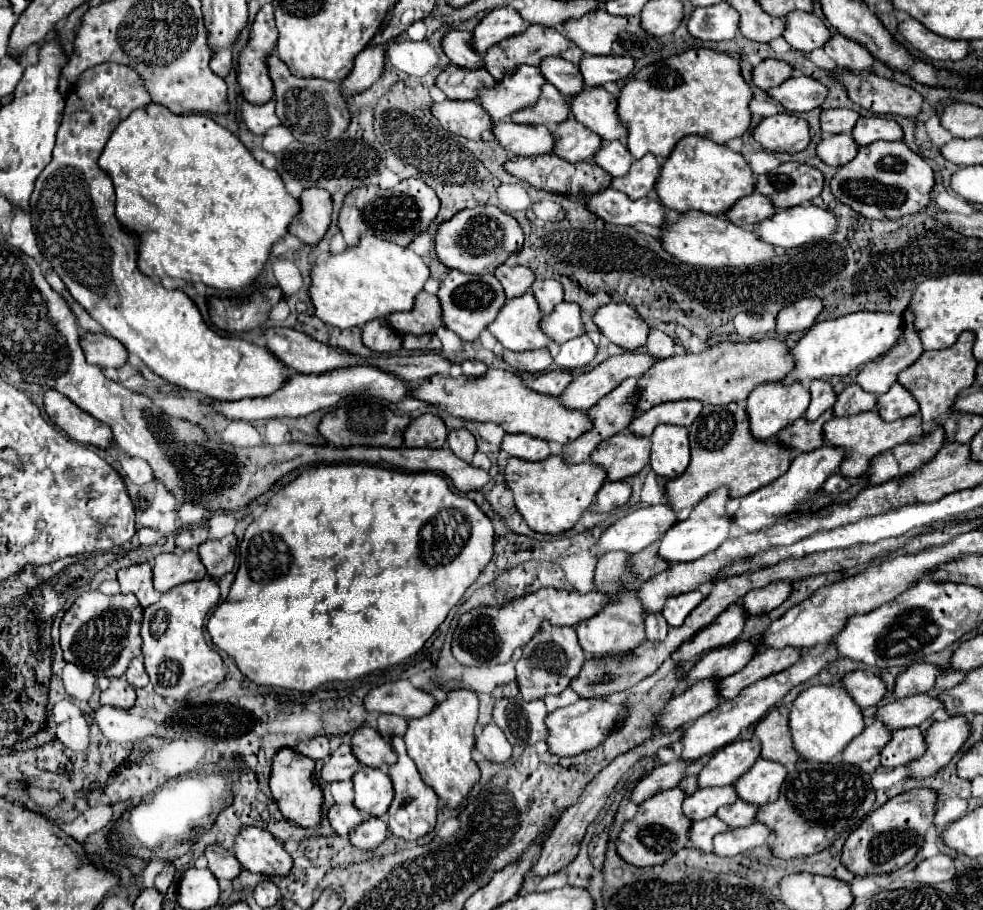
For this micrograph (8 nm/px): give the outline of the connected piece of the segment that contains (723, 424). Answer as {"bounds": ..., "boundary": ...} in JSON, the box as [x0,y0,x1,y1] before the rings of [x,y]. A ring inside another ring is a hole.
{"bounds":[665,403,793,511],"boundary":[[[729,403],[725,407],[703,405],[701,415],[689,429],[689,447],[689,467],[683,475],[669,479],[665,485],[667,505],[673,511],[695,507],[701,497],[719,487],[727,487],[733,499],[753,493],[759,487],[765,487],[767,483],[781,477],[793,459],[793,455],[785,455],[785,447],[777,447],[777,443],[753,443],[753,439],[749,439],[749,419],[743,405],[737,403]]]}

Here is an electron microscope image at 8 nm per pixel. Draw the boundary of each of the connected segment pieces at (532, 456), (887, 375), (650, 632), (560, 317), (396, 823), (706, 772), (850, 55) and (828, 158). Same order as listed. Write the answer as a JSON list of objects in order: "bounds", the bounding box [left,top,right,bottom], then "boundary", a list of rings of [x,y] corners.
[{"bounds":[501,435,551,463],"boundary":[[[505,435],[501,449],[511,457],[531,461],[531,463],[543,461],[551,455],[549,443],[545,443],[543,439],[533,439],[531,435]]]},{"bounds":[855,313,923,395],"boundary":[[[905,313],[905,319],[909,319],[907,327],[903,329],[901,337],[897,339],[895,347],[891,347],[885,355],[873,359],[871,363],[867,363],[855,377],[855,383],[873,395],[883,395],[885,391],[889,391],[889,387],[897,381],[895,375],[899,375],[899,371],[903,371],[905,367],[909,367],[911,363],[915,363],[915,359],[919,359],[919,355],[923,353],[921,341],[917,339],[915,331],[913,331],[913,315]]]},{"bounds":[645,613,667,641],"boundary":[[[661,613],[645,615],[645,635],[649,641],[663,641],[667,635],[667,623]]]},{"bounds":[541,301,585,345],"boundary":[[[563,301],[555,307],[555,311],[551,315],[547,315],[541,321],[541,327],[559,345],[569,339],[575,339],[585,333],[583,319],[581,319],[581,307],[577,303]]]},{"bounds":[389,737,437,839],"boundary":[[[393,737],[391,739],[393,749],[397,751],[399,759],[393,767],[389,767],[389,775],[395,787],[395,799],[389,807],[389,831],[393,837],[403,837],[403,839],[419,839],[425,837],[433,831],[435,827],[435,817],[437,817],[437,797],[433,795],[433,791],[429,791],[429,787],[425,787],[425,783],[421,783],[421,775],[417,775],[417,767],[413,763],[413,759],[409,759],[409,755],[405,753],[405,745],[401,737]]]},{"bounds":[699,739,761,787],"boundary":[[[747,739],[747,741],[733,741],[721,747],[711,761],[699,773],[701,787],[721,787],[733,785],[743,773],[751,769],[751,765],[761,755],[761,741]]]},{"bounds":[825,33,873,73],"boundary":[[[835,33],[829,41],[829,45],[825,45],[825,53],[841,69],[859,73],[859,71],[869,71],[873,67],[873,57],[869,55],[869,51],[865,47],[861,47],[857,41],[845,39],[839,33]]]},{"bounds":[817,135,859,167],"boundary":[[[831,135],[829,139],[823,139],[817,145],[817,155],[821,161],[825,161],[831,167],[841,167],[845,163],[849,163],[853,159],[853,155],[857,155],[859,145],[855,143],[855,139],[851,135]]]}]

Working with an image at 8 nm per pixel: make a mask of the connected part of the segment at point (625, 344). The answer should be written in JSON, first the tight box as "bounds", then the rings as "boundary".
{"bounds":[593,303,649,351],"boundary":[[[609,303],[601,307],[593,321],[605,337],[625,351],[635,351],[647,343],[649,325],[633,307],[625,303]]]}

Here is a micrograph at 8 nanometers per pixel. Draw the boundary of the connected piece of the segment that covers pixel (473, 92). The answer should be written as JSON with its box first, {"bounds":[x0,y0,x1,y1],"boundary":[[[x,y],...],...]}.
{"bounds":[437,65,497,101],"boundary":[[[449,65],[449,69],[447,71],[443,71],[439,77],[437,77],[437,87],[449,97],[449,99],[453,99],[453,101],[473,101],[473,99],[479,99],[479,91],[481,89],[485,89],[485,87],[495,87],[497,85],[497,81],[489,75],[489,71],[485,71],[485,69],[477,69],[477,71],[473,71],[473,69],[461,69],[461,67],[457,67],[457,65]]]}

